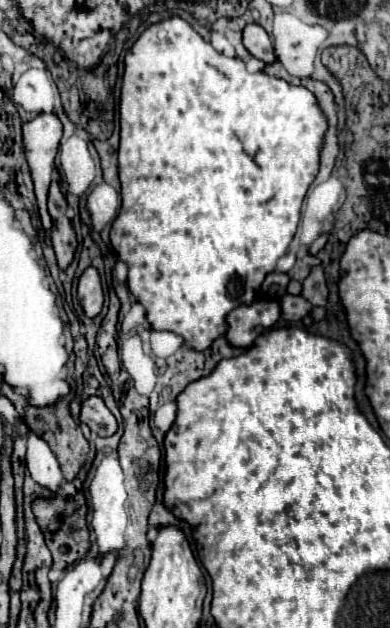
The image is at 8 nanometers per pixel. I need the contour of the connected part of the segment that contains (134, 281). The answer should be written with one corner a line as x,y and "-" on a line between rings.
172,17
162,23
148,27
132,49
124,57
124,81
120,97
120,147
118,147
118,169
120,169
120,195
122,209
112,223
110,241
120,261
128,265
128,291
146,309
146,319
154,331
172,331
184,339
196,351
204,351
212,341
226,333
226,315
240,307
250,305
268,273
276,269
276,261
286,253
298,221
300,207
308,185
314,181
320,163
320,145
326,133
326,119
316,103
316,97
304,89
286,83
284,79
268,77
264,71
250,73
246,65
236,57
218,53
208,41
204,41
184,19

